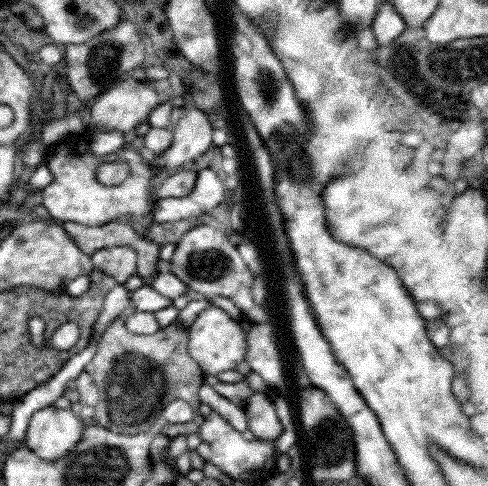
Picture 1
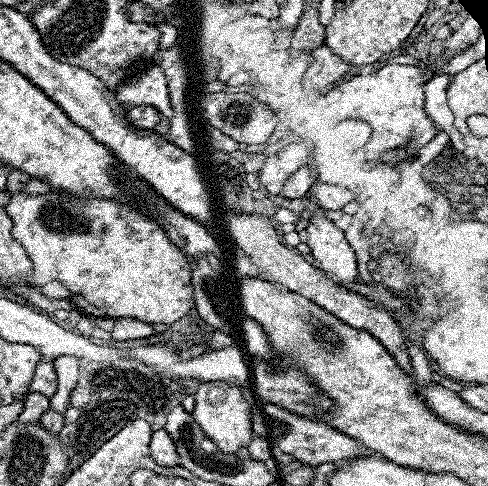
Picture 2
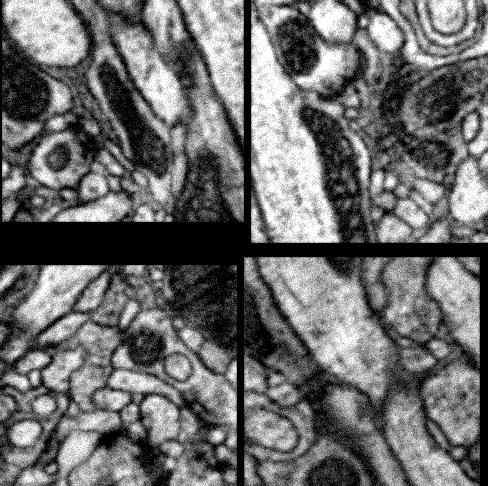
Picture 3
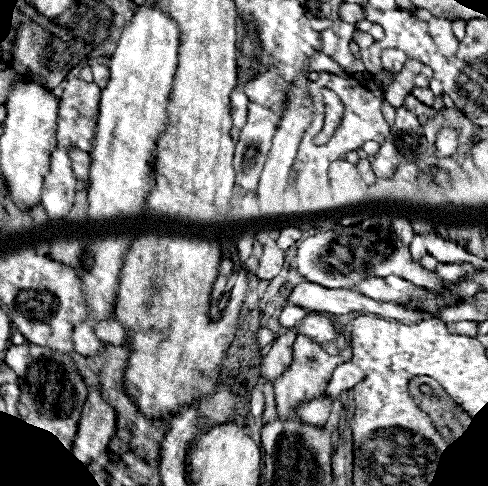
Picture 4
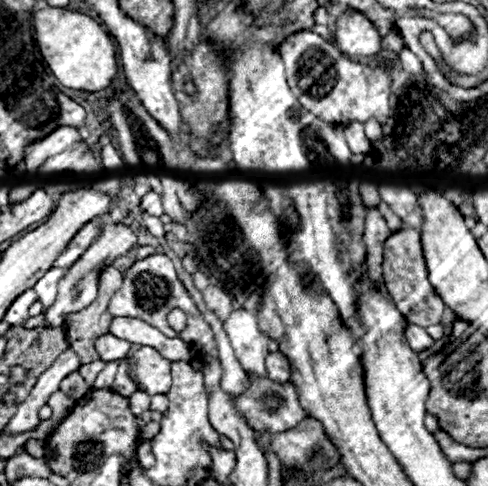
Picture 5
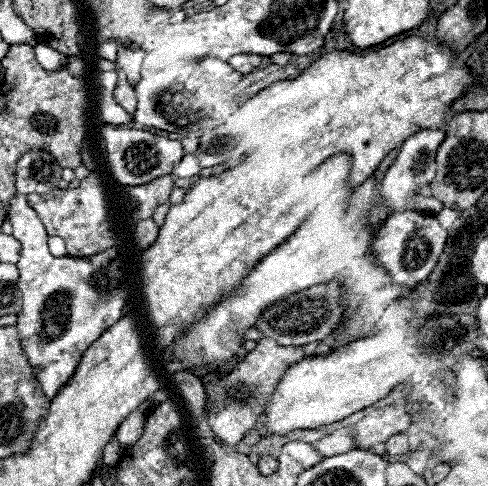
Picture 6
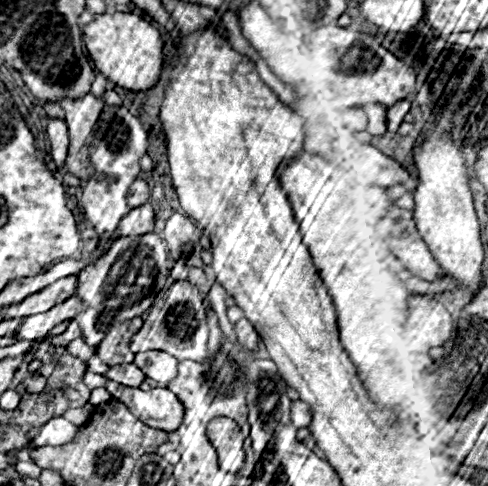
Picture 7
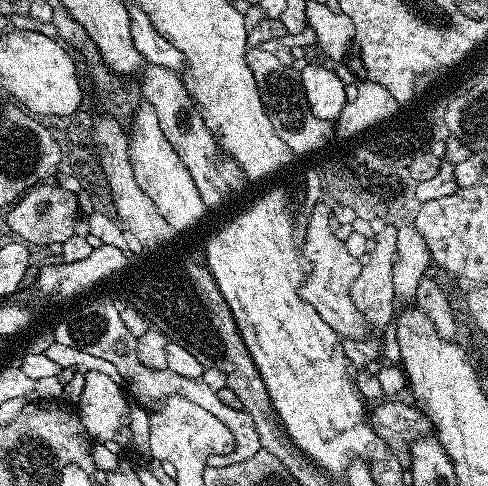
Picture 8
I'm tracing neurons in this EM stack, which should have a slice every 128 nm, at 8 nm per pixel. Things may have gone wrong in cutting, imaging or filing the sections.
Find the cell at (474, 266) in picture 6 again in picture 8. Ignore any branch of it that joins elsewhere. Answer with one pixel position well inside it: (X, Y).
(327, 93)

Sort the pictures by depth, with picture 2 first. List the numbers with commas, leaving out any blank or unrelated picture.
2, 1, 8, 3, 5, 4, 7, 6

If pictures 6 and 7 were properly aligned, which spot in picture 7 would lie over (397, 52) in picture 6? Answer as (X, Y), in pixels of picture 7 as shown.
(177, 54)

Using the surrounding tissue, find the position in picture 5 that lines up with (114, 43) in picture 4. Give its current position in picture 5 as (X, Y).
(424, 368)

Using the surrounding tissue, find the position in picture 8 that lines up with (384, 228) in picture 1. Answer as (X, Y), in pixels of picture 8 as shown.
(317, 283)

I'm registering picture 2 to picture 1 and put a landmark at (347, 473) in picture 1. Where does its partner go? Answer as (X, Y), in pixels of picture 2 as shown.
(33, 21)

